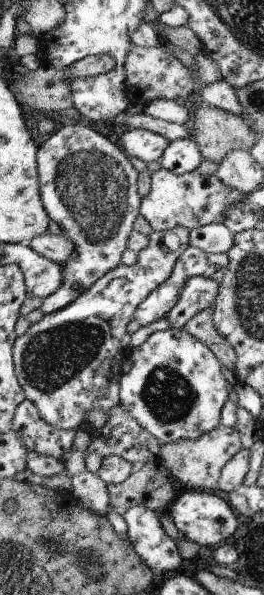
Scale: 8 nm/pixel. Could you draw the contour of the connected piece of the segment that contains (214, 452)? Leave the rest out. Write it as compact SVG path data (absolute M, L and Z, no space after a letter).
M220 425L211 433L194 440L181 440L179 443L162 444L160 459L170 471L174 480L188 485L191 489L216 491L223 469L243 450L241 440L235 429Z

